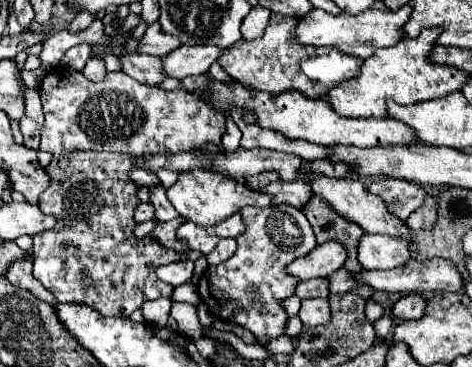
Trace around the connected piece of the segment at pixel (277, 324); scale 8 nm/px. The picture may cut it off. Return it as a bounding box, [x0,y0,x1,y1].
[197,204,317,346]

